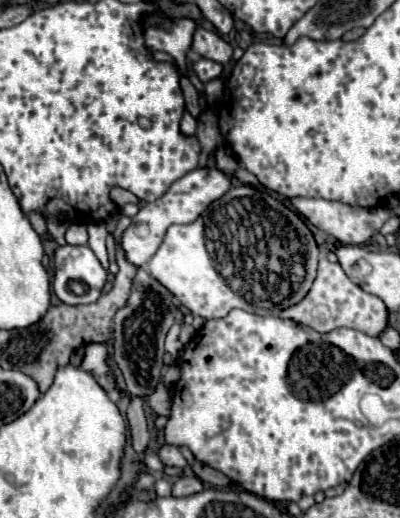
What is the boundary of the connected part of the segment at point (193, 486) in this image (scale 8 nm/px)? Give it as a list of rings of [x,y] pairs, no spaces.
[[[190,475],[190,477],[180,477],[176,483],[174,483],[174,487],[172,487],[172,495],[174,497],[186,497],[186,495],[194,495],[194,493],[198,493],[198,491],[202,491],[204,489],[204,485],[202,485],[202,481],[198,479],[198,477],[194,477],[194,475]]]

